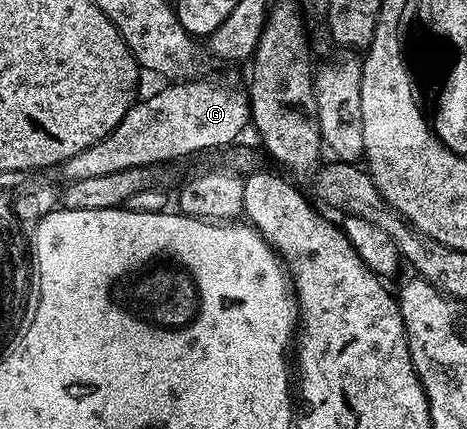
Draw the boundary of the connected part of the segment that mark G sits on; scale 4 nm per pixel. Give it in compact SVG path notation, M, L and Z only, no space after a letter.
M198 79L171 83L174 84L171 88L162 88L155 96L150 96L147 100L139 99L131 104L112 134L100 138L100 142L88 146L88 150L80 150L80 154L72 154L72 158L63 162L60 166L63 181L100 178L100 174L116 174L116 170L163 166L168 160L178 160L181 156L194 156L197 152L210 152L213 148L229 149L235 143L233 140L251 123L247 89L237 88L230 80Z

